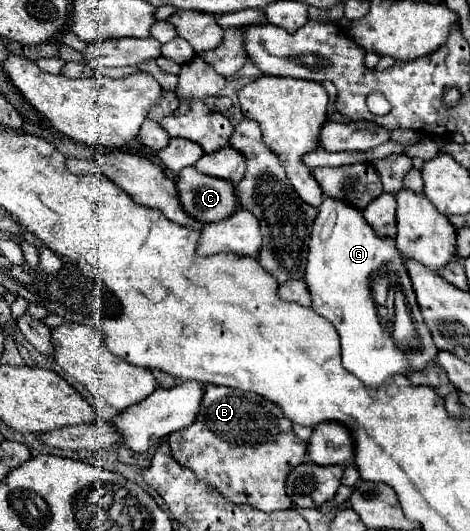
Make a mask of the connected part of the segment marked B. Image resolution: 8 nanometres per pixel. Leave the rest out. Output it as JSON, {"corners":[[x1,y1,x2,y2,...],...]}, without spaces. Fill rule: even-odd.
{"corners":[[208,384,202,398,202,410,196,422,184,430,170,434,168,444,172,448,174,460,180,466,190,468,206,488,216,490,224,500,232,504,250,504,262,512,294,508,294,502,290,502,286,494,286,478,292,468,306,460,308,444,294,434,292,422,284,416,278,404,256,396,254,392]]}

